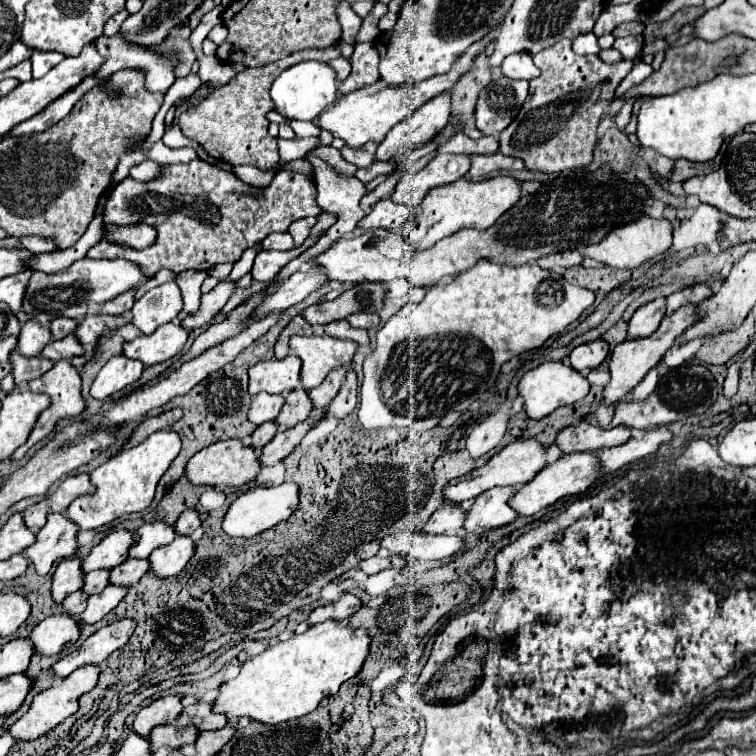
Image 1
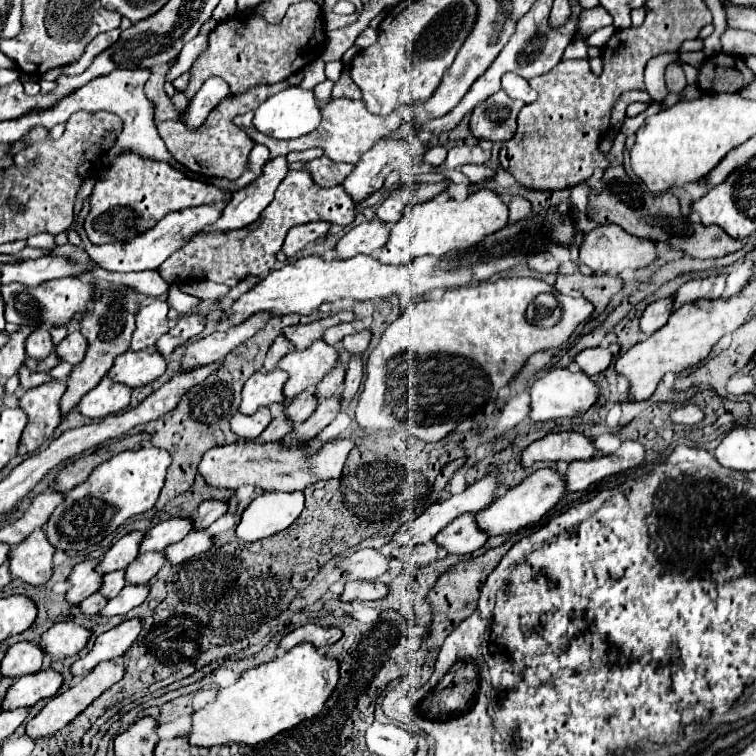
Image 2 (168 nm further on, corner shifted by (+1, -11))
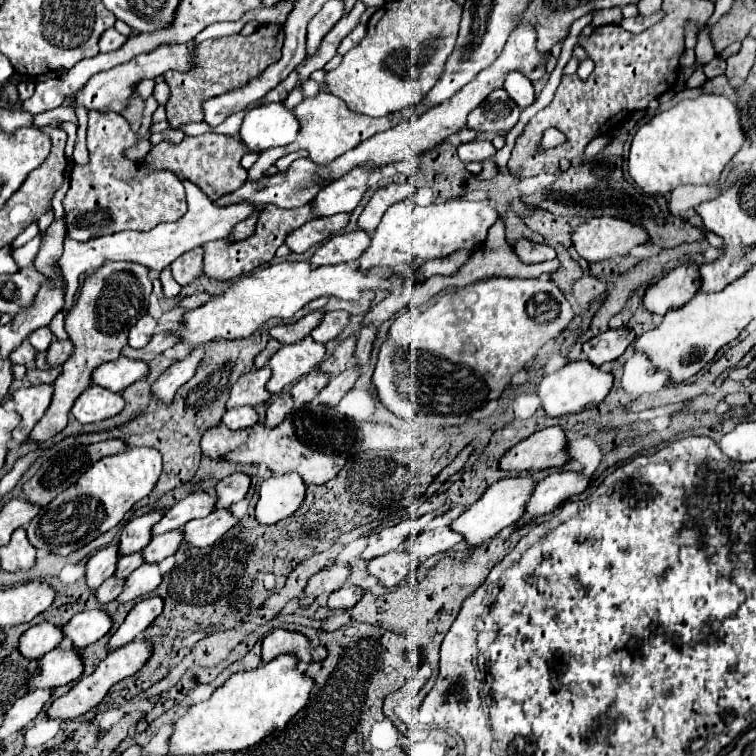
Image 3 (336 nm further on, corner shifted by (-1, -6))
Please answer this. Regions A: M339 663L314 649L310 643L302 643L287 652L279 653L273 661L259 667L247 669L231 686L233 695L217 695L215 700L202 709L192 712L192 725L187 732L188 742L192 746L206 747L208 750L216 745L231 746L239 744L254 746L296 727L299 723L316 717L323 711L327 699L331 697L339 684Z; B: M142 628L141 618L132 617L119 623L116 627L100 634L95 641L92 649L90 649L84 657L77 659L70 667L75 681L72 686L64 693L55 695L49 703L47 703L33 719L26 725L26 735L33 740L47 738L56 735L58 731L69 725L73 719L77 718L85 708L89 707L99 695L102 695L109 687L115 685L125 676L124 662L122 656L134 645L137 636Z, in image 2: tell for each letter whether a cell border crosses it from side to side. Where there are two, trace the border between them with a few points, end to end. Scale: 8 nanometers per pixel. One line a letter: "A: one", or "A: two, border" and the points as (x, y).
A: one
B: two, border (120, 659), (103, 660), (75, 680)

